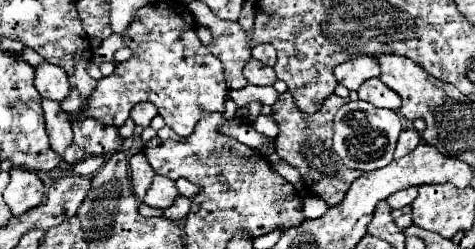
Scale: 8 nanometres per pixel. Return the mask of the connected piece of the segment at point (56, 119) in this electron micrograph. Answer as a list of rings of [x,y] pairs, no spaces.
[[[42,98],[44,108],[44,120],[46,120],[46,132],[50,136],[52,150],[58,154],[64,154],[64,150],[72,142],[72,128],[70,128],[70,116],[60,108],[56,100]]]

